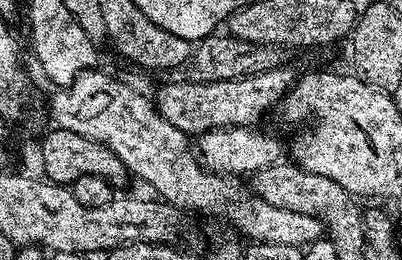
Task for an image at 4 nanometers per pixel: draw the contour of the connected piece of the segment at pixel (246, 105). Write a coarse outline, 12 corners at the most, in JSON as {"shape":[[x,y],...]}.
{"shape":[[292,65],[234,81],[168,81],[174,129],[250,127],[288,94]]}

